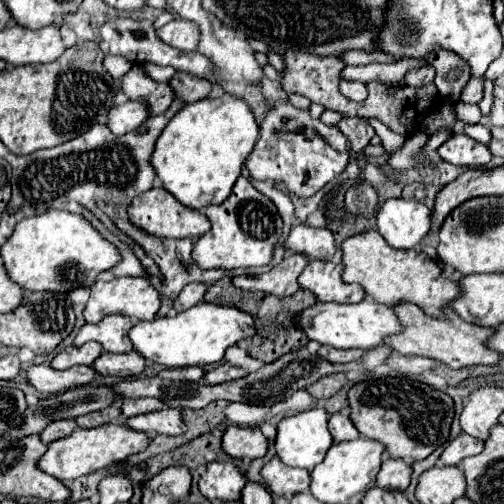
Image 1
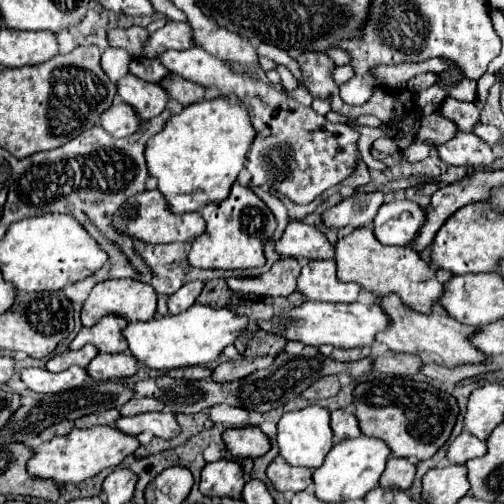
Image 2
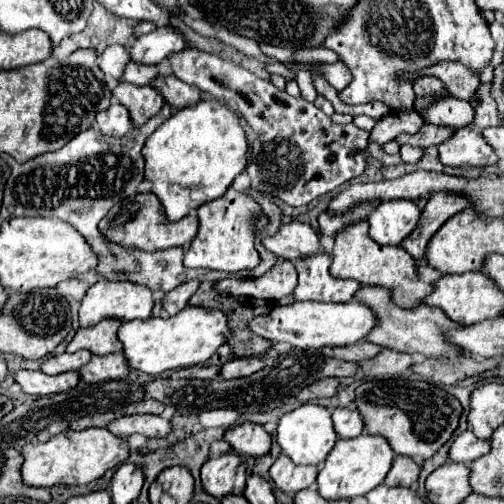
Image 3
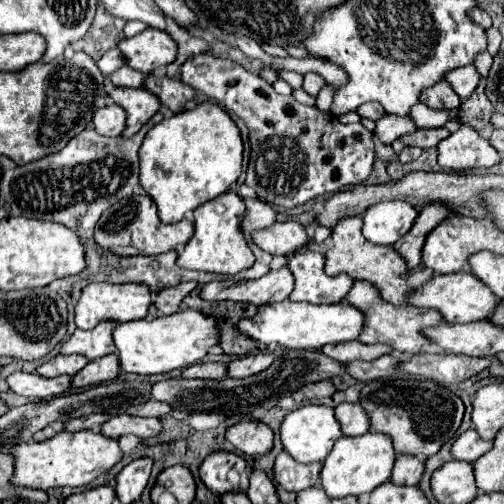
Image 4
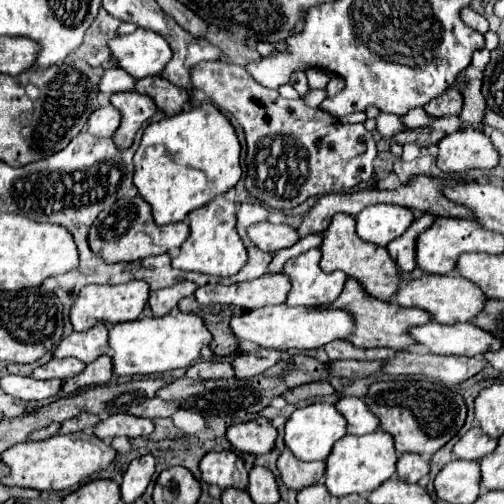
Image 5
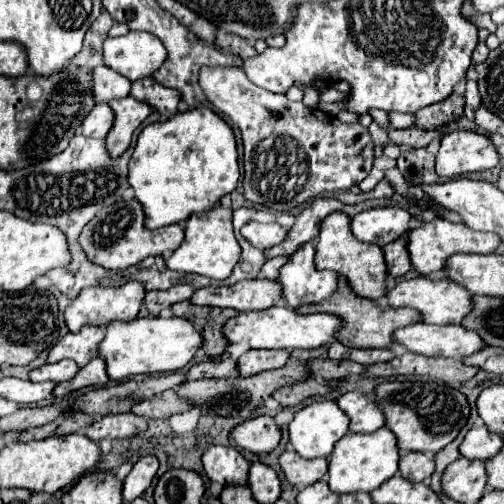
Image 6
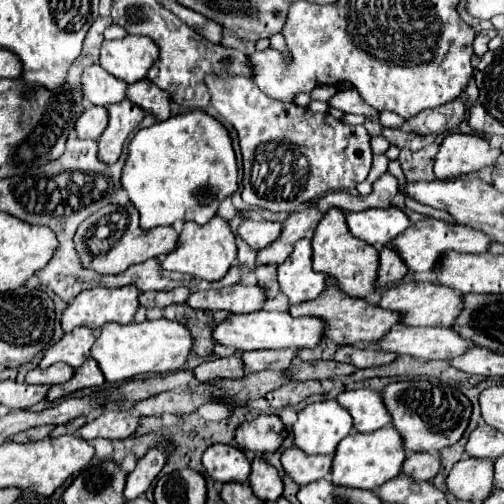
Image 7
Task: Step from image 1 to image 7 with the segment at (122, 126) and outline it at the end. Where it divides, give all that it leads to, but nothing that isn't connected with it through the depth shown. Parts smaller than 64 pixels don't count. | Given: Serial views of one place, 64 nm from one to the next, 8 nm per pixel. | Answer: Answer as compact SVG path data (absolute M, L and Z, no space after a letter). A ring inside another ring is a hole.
M90 104L90 106L84 108L80 118L76 120L74 130L76 130L78 138L92 138L92 140L96 140L104 132L106 124L108 124L106 108Z

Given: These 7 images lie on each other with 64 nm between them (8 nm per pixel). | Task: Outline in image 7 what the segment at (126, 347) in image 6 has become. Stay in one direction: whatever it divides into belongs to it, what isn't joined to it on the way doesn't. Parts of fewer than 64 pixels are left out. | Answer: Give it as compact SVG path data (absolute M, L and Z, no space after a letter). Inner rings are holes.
M154 320L154 322L140 322L140 324L104 324L96 342L92 344L90 358L96 360L98 368L102 370L106 382L120 380L126 382L136 374L164 374L180 370L192 350L192 338L188 328L178 322L170 320Z

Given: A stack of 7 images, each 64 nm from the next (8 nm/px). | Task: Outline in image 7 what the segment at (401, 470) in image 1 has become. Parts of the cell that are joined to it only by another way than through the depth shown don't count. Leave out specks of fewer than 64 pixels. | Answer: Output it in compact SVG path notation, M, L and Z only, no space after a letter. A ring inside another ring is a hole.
M416 452L406 458L402 472L416 480L432 480L440 470L440 456L428 452Z

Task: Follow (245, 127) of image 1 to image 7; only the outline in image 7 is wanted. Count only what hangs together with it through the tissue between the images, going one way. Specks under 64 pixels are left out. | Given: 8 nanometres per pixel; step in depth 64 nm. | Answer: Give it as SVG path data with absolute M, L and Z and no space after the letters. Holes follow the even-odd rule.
M192 110L142 128L128 144L122 188L140 212L140 228L172 226L176 220L206 224L224 198L238 188L238 164L226 128L202 110Z

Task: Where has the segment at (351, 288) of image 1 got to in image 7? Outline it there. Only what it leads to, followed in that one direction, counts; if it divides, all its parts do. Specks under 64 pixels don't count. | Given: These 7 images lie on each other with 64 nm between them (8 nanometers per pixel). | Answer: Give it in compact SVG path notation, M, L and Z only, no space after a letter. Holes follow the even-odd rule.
M298 240L288 260L278 266L280 290L288 296L290 304L306 302L320 296L326 278L326 274L312 270L310 240Z

